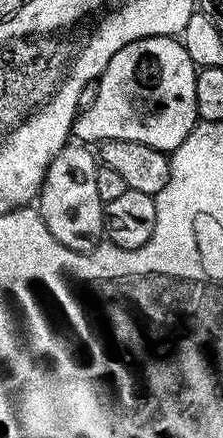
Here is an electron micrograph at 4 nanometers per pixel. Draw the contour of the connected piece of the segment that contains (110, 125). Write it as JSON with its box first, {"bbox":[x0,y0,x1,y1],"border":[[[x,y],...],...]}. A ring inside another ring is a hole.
{"bbox":[72,37,200,155],"border":[[[145,37],[120,47],[97,81],[99,90],[96,103],[74,119],[72,133],[79,142],[101,143],[128,139],[136,143],[148,143],[148,147],[156,147],[169,155],[176,147],[180,147],[180,143],[184,143],[184,139],[188,139],[200,120],[196,111],[196,66],[192,59],[188,59],[188,51],[184,51],[181,40],[174,37]]]}

